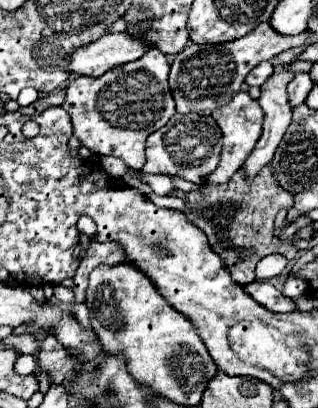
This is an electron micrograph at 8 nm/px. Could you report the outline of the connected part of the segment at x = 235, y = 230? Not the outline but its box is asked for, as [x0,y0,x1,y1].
[184,165,298,283]

